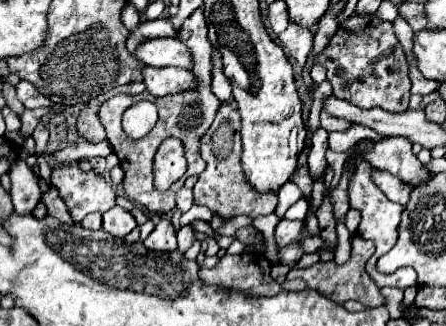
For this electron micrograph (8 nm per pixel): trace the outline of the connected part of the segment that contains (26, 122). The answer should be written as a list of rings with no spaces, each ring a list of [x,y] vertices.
[[[54,104],[53,107],[42,107],[36,108],[32,110],[25,110],[23,115],[20,116],[21,121],[21,137],[25,140],[27,137],[31,136],[40,120],[40,118],[47,114],[51,113],[58,113],[64,111],[61,105]]]

